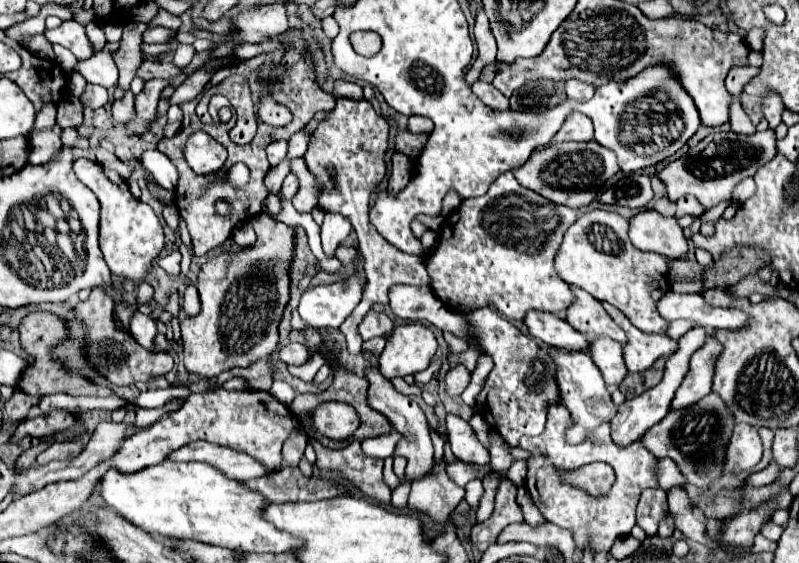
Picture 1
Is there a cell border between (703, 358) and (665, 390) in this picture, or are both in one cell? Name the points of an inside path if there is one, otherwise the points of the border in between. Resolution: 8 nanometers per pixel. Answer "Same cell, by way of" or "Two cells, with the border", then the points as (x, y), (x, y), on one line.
Two cells, with the border (671, 410), (671, 404), (676, 391), (688, 372), (690, 357), (706, 342), (707, 330)

